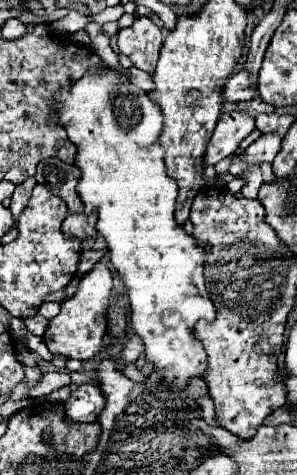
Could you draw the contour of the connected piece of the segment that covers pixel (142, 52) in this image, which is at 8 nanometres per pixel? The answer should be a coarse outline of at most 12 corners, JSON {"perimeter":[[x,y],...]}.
{"perimeter":[[151,17],[117,33],[137,69],[155,71],[163,43]]}

